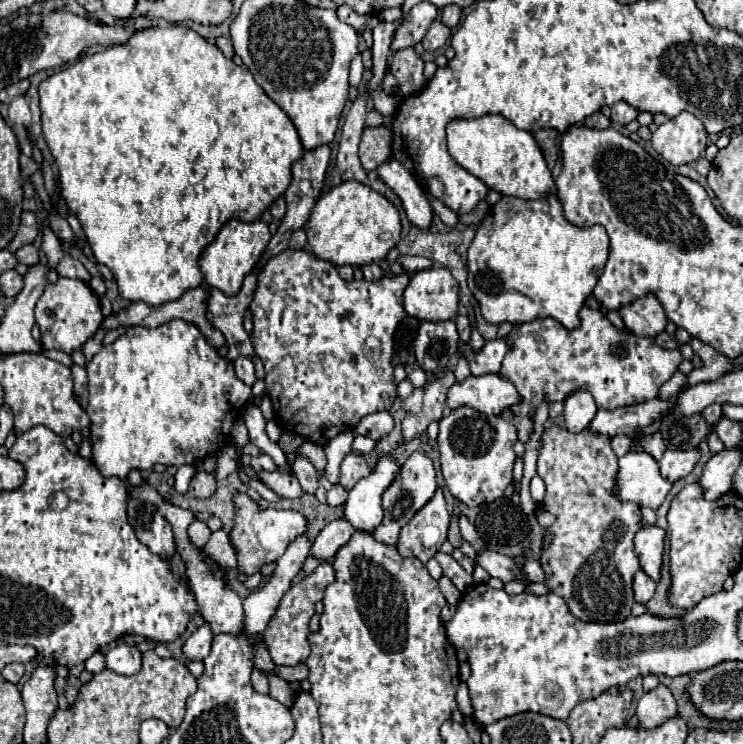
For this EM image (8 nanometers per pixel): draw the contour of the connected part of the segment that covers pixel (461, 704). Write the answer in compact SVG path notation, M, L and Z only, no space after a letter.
M460 684L458 692L456 692L456 700L458 700L458 709L462 714L474 714L474 710L470 706L470 696L466 684Z

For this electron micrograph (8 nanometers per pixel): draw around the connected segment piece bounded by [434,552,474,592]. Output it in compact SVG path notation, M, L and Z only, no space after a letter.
M438 552L434 558L440 562L440 566L444 568L444 574L454 582L454 586L456 586L460 592L466 592L468 588L472 588L472 584L474 584L472 574L468 574L450 554Z

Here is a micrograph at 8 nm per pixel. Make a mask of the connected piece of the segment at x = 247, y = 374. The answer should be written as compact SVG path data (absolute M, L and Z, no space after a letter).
M238 356L234 360L234 370L236 370L236 376L246 384L246 386L252 386L256 382L256 374L254 374L254 364L250 358L246 356Z

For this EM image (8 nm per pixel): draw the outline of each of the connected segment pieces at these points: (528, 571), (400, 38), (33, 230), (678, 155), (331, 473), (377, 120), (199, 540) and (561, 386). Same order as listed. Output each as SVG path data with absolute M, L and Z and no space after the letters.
M530 560L524 564L524 574L530 582L544 582L544 572L540 568L538 560Z
M430 2L416 4L408 12L408 16L406 16L404 24L400 26L400 30L396 32L396 36L392 40L392 50L396 52L396 50L402 50L402 48L416 46L424 38L424 34L428 32L430 24L436 18L438 18L438 8L434 4L430 4Z
M24 212L24 214L22 214L22 224L20 224L20 228L18 228L18 234L16 234L14 240L10 242L8 250L10 250L10 252L16 252L16 250L20 250L24 244L34 242L38 236L40 236L40 224L38 224L36 216L34 216L32 212Z
M680 112L652 134L654 150L674 166L690 164L702 156L708 146L708 132L696 116Z
M350 430L346 432L340 432L338 436L334 436L330 442L326 442L322 448L326 452L326 458L328 458L328 466L326 466L326 476L332 484L338 482L338 472L340 472L340 464L342 464L342 458L346 454L352 452L352 440L354 440L354 434Z
M370 110L368 118L366 118L366 126L386 126L386 128L392 128L392 122L394 122L394 114L392 116L380 116L380 112L376 112L376 110Z
M192 522L192 524L188 526L188 536L190 536L190 540L192 540L198 548L204 548L212 532L210 532L210 528L200 528L200 526L202 526L200 522Z
M588 306L580 310L580 326L574 330L566 330L554 318L544 318L528 324L516 324L508 340L512 348L502 362L500 376L512 380L512 384L522 396L522 402L510 408L510 414L514 416L534 416L534 410L544 396L548 396L550 402L556 400L562 402L574 390L588 390L594 396L598 408L606 408L606 410L640 404L644 400L656 398L660 386L666 384L682 364L682 354L678 350L660 348L654 336L636 336L630 330L618 330L602 310L594 310Z

